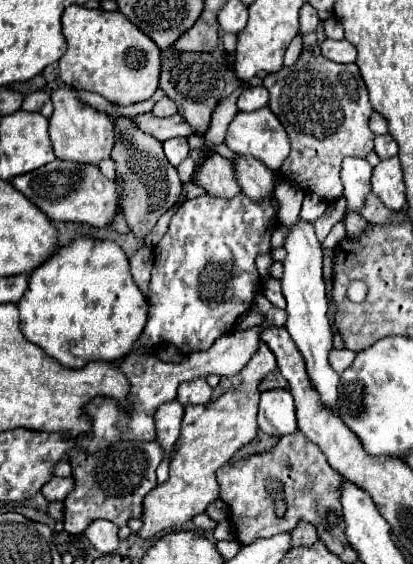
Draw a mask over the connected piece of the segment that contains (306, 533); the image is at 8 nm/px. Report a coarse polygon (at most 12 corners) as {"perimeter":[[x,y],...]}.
{"perimeter":[[300,522],[292,530],[292,548],[318,540],[314,526]]}

